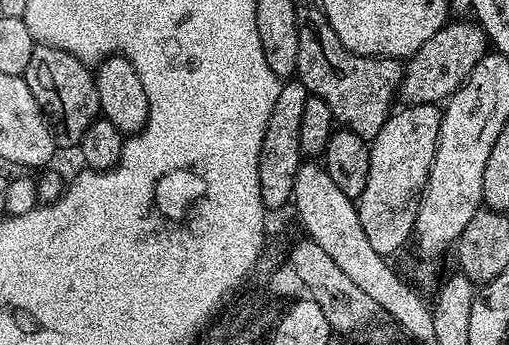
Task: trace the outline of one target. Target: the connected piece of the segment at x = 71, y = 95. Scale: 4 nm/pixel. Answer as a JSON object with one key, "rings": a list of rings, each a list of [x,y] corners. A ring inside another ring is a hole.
{"rings":[[[37,44],[31,54],[31,62],[27,62],[24,75],[27,86],[31,86],[31,94],[35,94],[35,102],[39,102],[39,110],[45,115],[58,149],[64,150],[80,145],[83,134],[98,119],[101,111],[97,81],[90,65],[75,58],[68,47],[57,44]]]}

